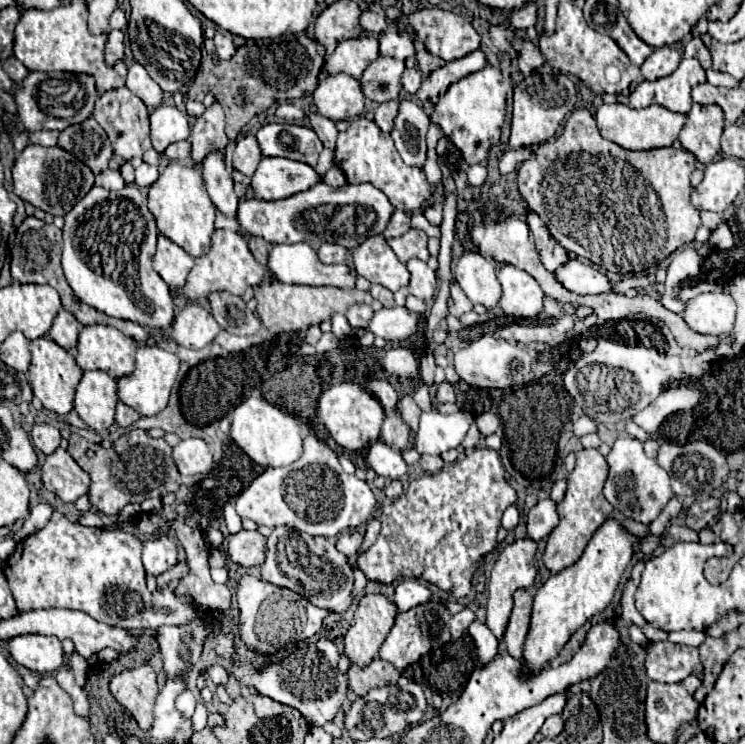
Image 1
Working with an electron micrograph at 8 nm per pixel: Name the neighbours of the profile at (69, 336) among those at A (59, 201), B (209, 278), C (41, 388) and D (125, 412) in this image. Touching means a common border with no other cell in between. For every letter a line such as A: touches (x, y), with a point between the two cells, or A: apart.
A: apart
B: apart
C: touches (57, 344)
D: apart

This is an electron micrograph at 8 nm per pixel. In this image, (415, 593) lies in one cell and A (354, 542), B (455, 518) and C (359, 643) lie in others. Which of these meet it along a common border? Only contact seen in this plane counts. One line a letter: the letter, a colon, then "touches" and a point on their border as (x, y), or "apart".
A: apart
B: touches (410, 578)
C: touches (395, 606)

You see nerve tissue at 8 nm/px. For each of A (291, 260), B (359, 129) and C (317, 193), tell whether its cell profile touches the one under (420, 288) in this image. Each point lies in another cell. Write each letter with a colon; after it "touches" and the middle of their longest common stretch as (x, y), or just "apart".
A: apart
B: apart
C: apart

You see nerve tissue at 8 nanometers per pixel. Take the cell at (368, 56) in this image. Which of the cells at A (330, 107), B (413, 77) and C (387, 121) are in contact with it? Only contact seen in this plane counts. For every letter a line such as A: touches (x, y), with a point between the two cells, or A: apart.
A: touches (345, 73)
B: apart
C: apart

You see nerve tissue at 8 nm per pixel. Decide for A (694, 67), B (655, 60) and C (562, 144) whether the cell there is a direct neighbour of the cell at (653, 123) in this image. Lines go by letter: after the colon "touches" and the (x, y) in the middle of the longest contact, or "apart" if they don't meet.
A: touches (657, 105)
B: apart
C: touches (621, 145)

